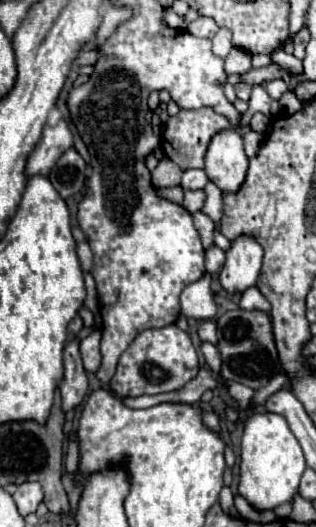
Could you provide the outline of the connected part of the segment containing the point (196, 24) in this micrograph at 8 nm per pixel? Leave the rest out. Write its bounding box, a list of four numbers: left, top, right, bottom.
[187,17,219,39]

